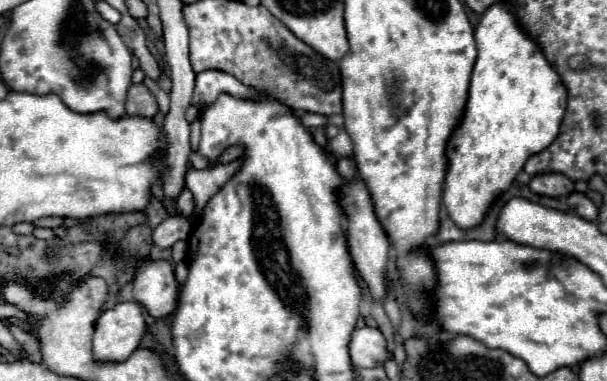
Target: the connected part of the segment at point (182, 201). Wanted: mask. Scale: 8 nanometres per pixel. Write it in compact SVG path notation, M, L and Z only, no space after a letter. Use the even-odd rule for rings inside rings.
M183 190L177 199L178 209L185 217L191 216L194 210L194 198L189 190Z

